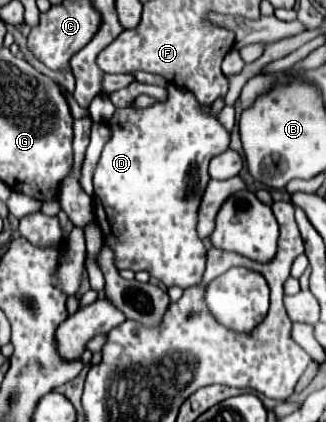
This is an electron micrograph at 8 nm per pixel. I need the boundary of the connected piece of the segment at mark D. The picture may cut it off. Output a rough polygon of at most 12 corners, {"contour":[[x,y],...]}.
{"contour":[[189,90],[115,110],[93,174],[119,270],[201,284],[229,130]]}

